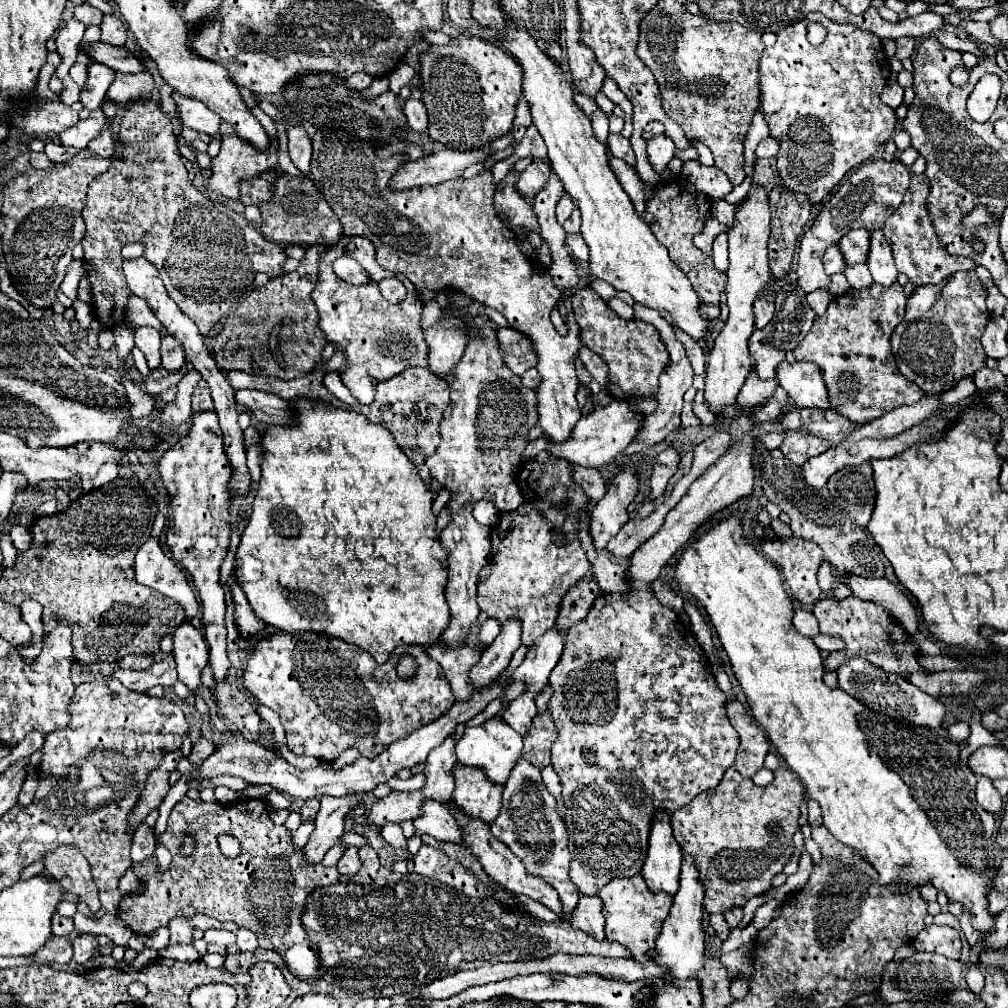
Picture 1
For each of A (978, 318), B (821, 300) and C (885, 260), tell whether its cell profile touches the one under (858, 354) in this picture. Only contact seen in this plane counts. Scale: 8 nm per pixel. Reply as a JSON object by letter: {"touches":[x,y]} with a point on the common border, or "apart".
{"A":{"touches":[895,359]},"B":{"touches":[826,308]},"C":{"touches":[883,284]}}

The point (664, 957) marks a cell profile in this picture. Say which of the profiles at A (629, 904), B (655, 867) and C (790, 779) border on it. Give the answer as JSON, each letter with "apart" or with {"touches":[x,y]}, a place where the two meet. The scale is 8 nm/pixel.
{"A":{"touches":[663,923]},"B":{"touches":[679,874]},"C":{"touches":[698,877]}}

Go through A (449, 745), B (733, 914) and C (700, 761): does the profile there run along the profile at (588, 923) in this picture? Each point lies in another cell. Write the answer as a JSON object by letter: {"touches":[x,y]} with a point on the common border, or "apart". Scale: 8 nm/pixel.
{"A":"apart","B":"apart","C":{"touches":[589,895]}}

